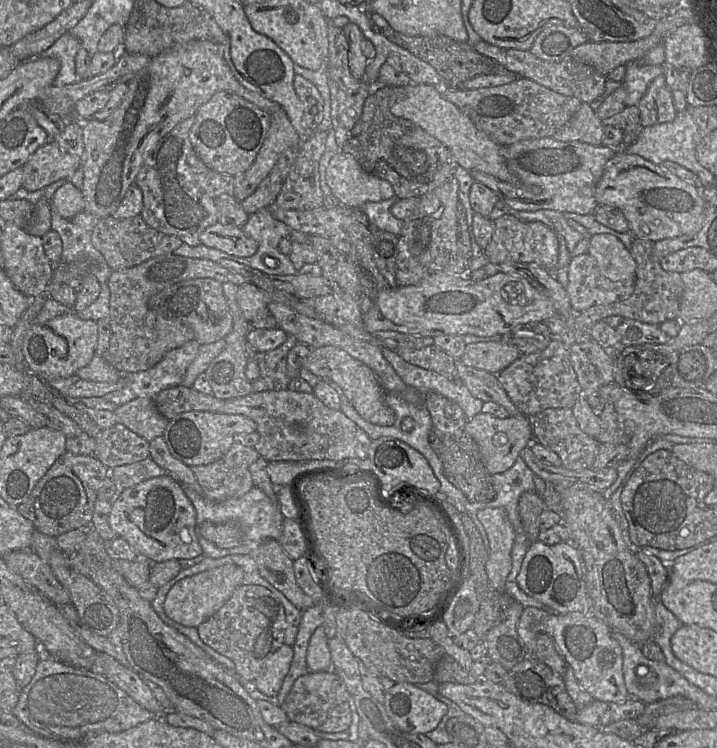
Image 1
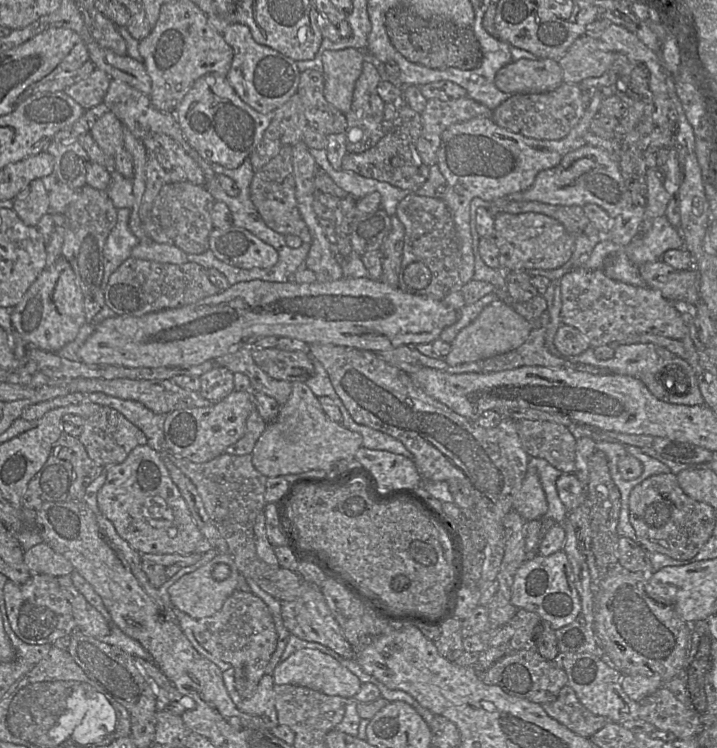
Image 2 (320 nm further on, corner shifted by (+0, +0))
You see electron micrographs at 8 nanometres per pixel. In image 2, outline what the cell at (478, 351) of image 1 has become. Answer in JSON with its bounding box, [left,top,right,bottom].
[444,300,532,366]

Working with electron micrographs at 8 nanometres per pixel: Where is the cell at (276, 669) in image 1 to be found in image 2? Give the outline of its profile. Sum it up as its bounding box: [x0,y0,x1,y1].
[239,674,279,730]

